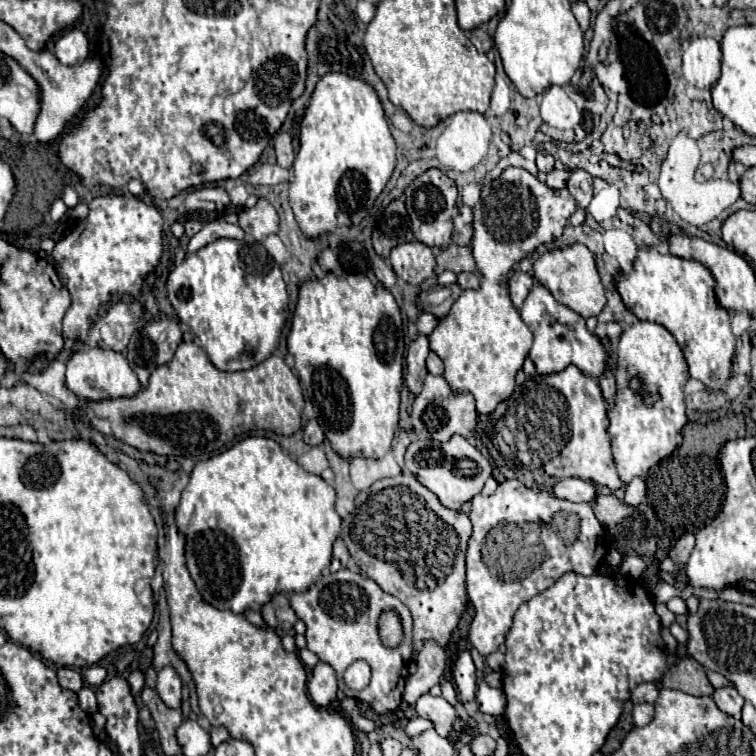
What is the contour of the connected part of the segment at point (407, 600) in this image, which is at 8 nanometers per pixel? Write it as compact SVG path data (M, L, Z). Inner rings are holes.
M408 472L380 480L356 496L356 514L352 518L350 536L346 538L350 558L356 560L362 574L410 608L416 652L420 652L428 640L446 648L466 610L464 554L470 534L470 518L444 508L440 500Z

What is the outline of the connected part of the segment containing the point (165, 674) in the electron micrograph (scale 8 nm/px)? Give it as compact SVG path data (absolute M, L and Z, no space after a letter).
M164 668L164 670L158 672L156 690L158 690L162 702L168 708L180 708L180 702L182 702L182 682L180 682L180 676L176 674L174 668Z

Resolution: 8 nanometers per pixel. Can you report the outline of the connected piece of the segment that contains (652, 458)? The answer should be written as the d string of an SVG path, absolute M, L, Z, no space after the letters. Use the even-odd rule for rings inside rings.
M638 320L622 332L618 344L618 370L615 372L616 402L614 408L608 410L608 434L614 446L618 476L624 484L628 484L634 476L644 476L654 464L670 456L682 442L680 430L686 424L684 384L688 378L690 374L684 352L664 326ZM632 374L644 378L648 392L660 394L658 404L648 408L642 404L640 396L628 390L628 376Z

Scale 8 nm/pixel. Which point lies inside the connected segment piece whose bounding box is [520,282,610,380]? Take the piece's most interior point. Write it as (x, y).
(561, 338)

